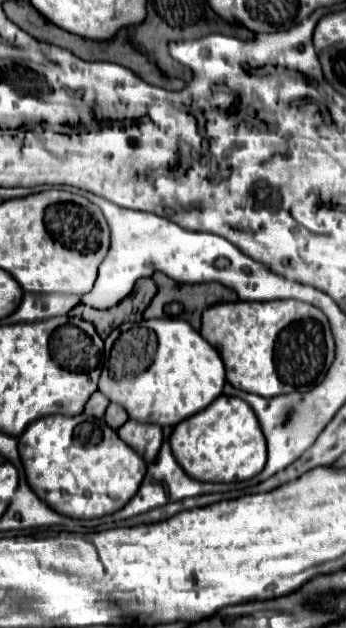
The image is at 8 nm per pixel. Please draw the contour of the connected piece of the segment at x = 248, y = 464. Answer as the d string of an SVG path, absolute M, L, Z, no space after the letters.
M221 394L209 408L185 418L175 426L171 450L181 468L201 482L241 482L257 476L267 462L267 444L251 406L233 396Z

